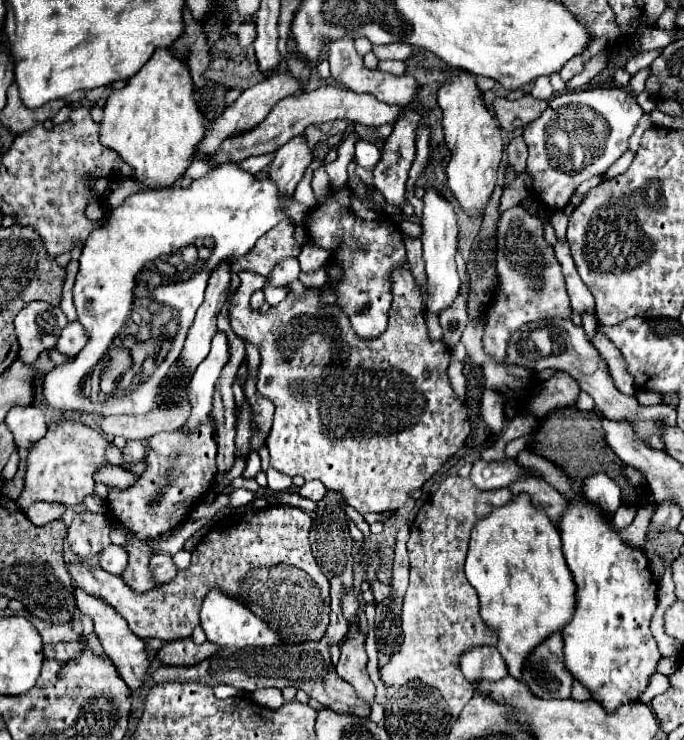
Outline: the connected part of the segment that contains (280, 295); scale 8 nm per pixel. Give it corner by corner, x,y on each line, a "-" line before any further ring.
283,286
283,288
265,288
263,292
265,292
265,300
273,306
273,304
279,304
281,300
285,300
291,290

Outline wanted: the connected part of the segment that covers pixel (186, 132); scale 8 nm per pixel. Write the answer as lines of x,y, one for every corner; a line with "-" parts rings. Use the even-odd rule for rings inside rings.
157,48
151,60
133,76
127,80
127,84
121,90
113,90
111,96
105,102
105,114
101,120
101,140
103,146
113,148
121,154
121,158
135,168
135,178
145,186
171,186
191,164
191,154
195,154
195,146
205,136
205,116
203,110
199,110
195,98
195,86
191,78
191,70
187,62
171,48

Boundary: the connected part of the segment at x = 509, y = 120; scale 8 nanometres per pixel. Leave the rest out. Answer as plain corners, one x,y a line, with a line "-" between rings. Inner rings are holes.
531,94
513,102
503,96
495,96
491,102
495,118
503,130
525,128
529,122
539,118
539,114
543,114
547,104
549,104
547,100
537,100

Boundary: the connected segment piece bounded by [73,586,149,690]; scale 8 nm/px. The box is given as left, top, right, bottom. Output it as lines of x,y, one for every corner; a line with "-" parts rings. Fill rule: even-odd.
75,586
73,590
75,594
75,602
77,602
77,610
85,616
89,616
93,620
93,626
95,626
95,634
99,636
105,652
109,654
109,658
113,660
113,664
117,666
121,678
127,682
127,686
131,690
139,690
141,688
141,682
147,674
147,668
149,668
149,660
147,660
147,652
145,652
145,644
141,638
137,638
131,628
127,626
127,622
119,616
119,612
115,612
103,598
97,598
93,594
87,594
85,590
81,590
79,586

